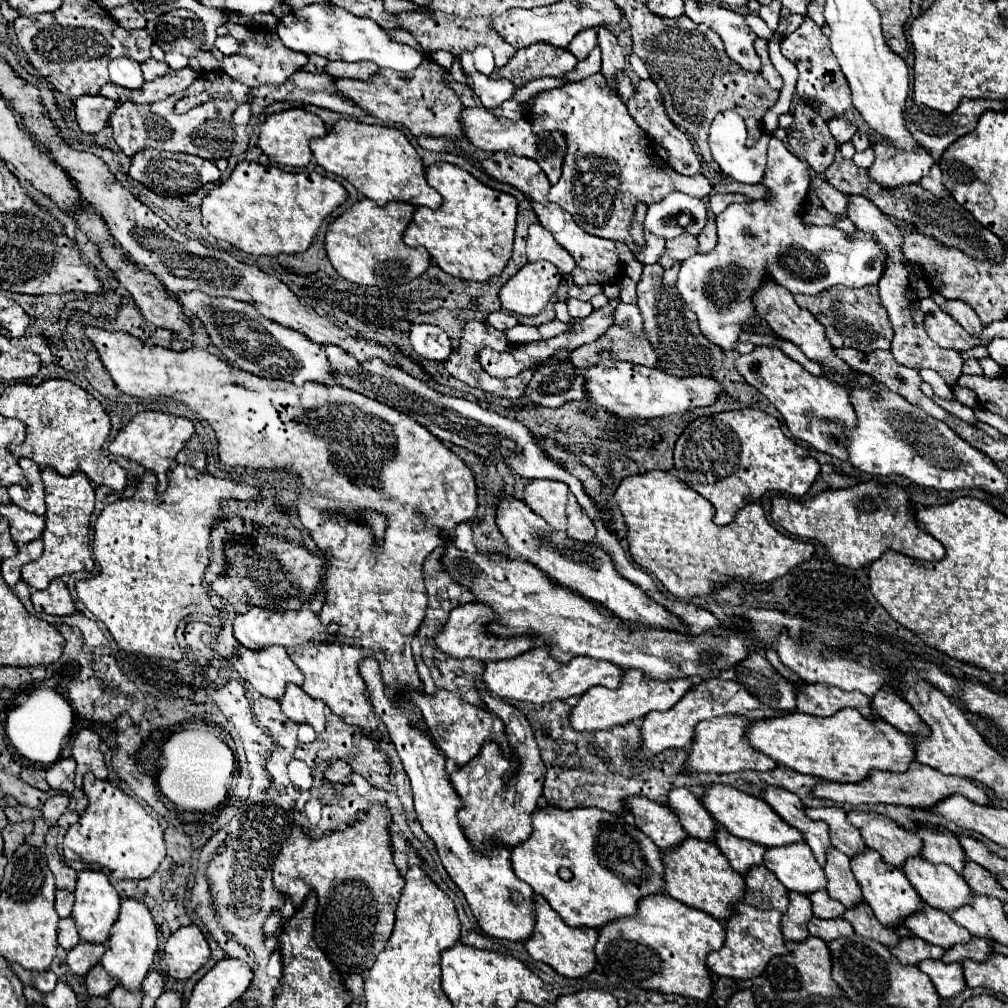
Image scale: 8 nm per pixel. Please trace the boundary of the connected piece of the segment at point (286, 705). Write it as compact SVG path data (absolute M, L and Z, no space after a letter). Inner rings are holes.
M288 684L286 694L280 698L282 712L294 722L310 724L318 734L326 730L326 704L310 698L300 686Z

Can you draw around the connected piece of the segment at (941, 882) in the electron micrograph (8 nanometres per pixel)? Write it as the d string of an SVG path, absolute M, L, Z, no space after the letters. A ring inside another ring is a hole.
M910 858L904 874L928 906L946 914L970 904L974 898L966 880L946 864L932 864L924 858Z

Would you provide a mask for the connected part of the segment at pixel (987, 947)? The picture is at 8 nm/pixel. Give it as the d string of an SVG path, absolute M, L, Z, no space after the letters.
M974 938L974 942L960 944L960 946L954 946L954 948L946 950L946 954L942 956L942 962L946 962L946 964L964 962L964 960L986 962L992 956L992 952L994 952L992 946L994 946L994 942L986 942L982 938Z

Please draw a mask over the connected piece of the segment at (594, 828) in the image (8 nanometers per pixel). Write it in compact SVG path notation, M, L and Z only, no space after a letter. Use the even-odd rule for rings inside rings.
M548 806L544 810L534 812L532 826L534 830L530 838L510 850L512 868L516 876L526 884L530 884L534 892L540 894L562 916L562 920L568 926L600 930L602 926L606 926L606 922L634 916L638 912L638 902L644 896L656 896L666 892L660 848L646 834L642 834L642 830L638 830L632 822L622 820L616 814L598 808L558 810ZM560 868L568 868L572 872L572 878L562 880L558 876Z

